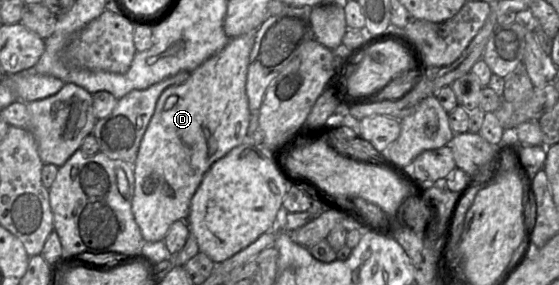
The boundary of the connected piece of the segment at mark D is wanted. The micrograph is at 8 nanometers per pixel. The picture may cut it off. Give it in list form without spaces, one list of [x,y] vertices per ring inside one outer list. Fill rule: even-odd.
[[[254,33],[230,39],[221,51],[192,71],[185,82],[168,87],[160,95],[133,165],[132,212],[145,242],[164,241],[175,221],[186,220],[191,199],[205,173],[216,161],[246,141],[251,111],[245,87],[253,44]]]

